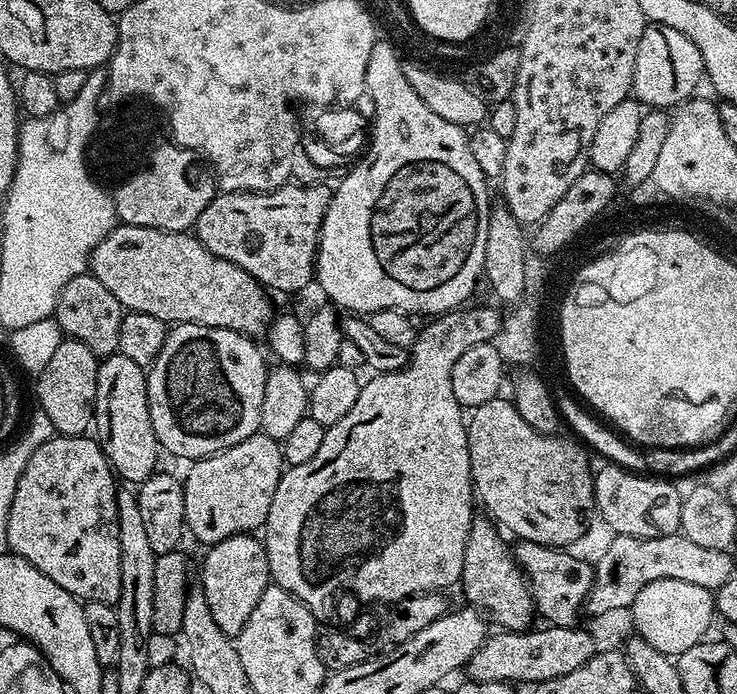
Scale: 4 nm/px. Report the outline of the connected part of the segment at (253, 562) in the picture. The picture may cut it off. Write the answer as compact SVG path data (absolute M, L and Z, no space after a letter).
M245 534L226 538L211 545L205 552L208 553L204 556L199 587L222 634L234 638L242 630L242 626L246 626L246 618L250 618L254 606L258 606L258 598L262 598L262 594L270 587L266 550L255 535Z

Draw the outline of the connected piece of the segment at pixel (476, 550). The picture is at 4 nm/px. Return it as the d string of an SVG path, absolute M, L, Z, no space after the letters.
M473 519L466 550L462 558L462 574L458 581L464 587L464 596L471 607L479 610L489 621L492 620L501 629L519 632L533 623L534 605L532 593L528 591L528 582L524 579L520 565L514 559L511 547L504 545L501 529L491 519Z

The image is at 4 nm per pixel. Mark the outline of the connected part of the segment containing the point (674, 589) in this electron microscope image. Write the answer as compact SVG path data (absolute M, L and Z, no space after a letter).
M674 578L650 582L634 598L630 614L635 635L641 636L654 650L679 658L690 646L701 643L709 635L712 619L717 619L716 598L710 589L693 583L676 581Z

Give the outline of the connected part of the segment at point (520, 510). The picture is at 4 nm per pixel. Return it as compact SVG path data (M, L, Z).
M508 398L482 402L482 406L471 409L466 423L472 487L479 503L481 500L485 510L489 512L485 513L501 529L509 528L513 537L544 544L547 548L567 549L572 546L587 530L588 519L594 516L596 507L596 495L592 485L594 468L593 465L588 465L589 453L575 439L563 440L563 435L560 434L544 436L526 422L522 422L515 404Z

